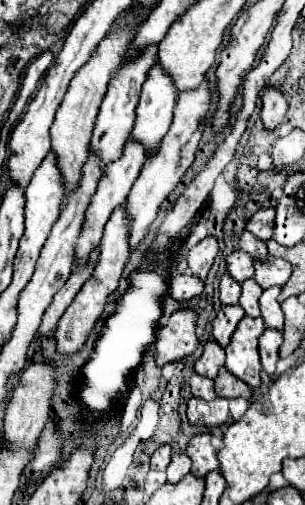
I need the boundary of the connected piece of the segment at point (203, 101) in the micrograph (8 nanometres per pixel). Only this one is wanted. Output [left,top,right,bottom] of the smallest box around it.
[124,80,210,252]

